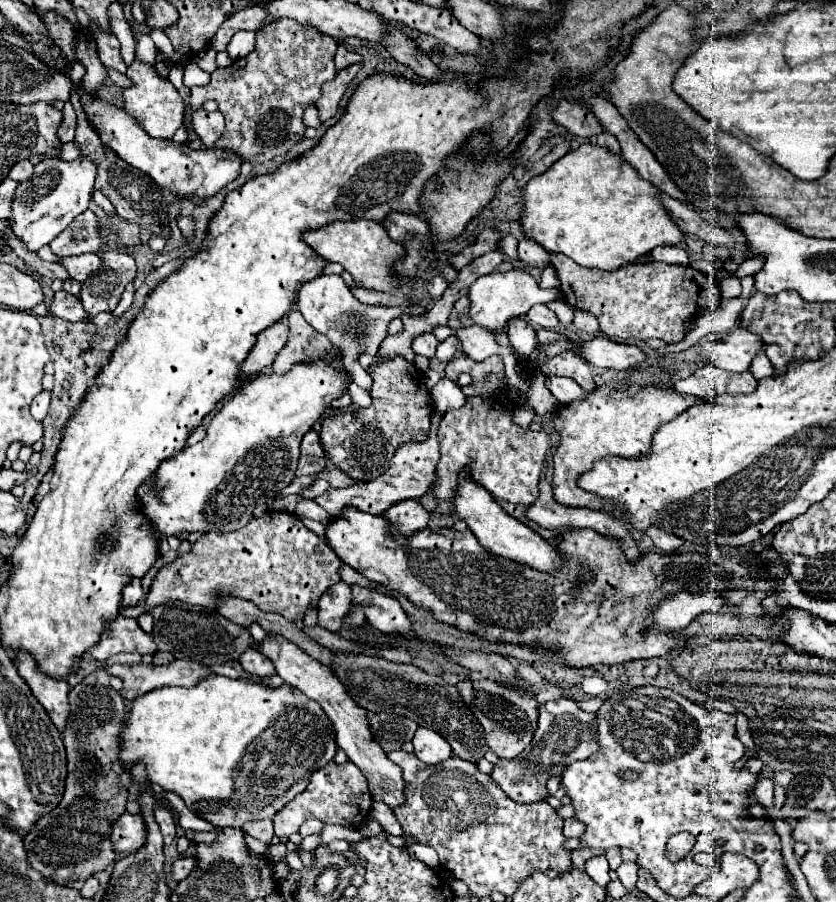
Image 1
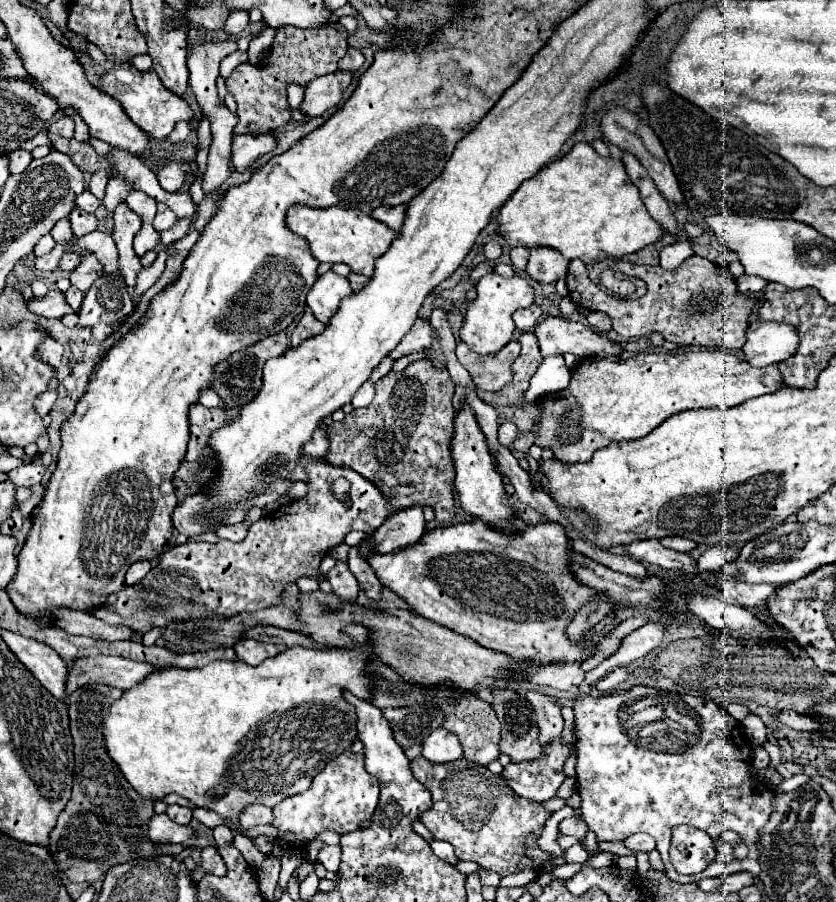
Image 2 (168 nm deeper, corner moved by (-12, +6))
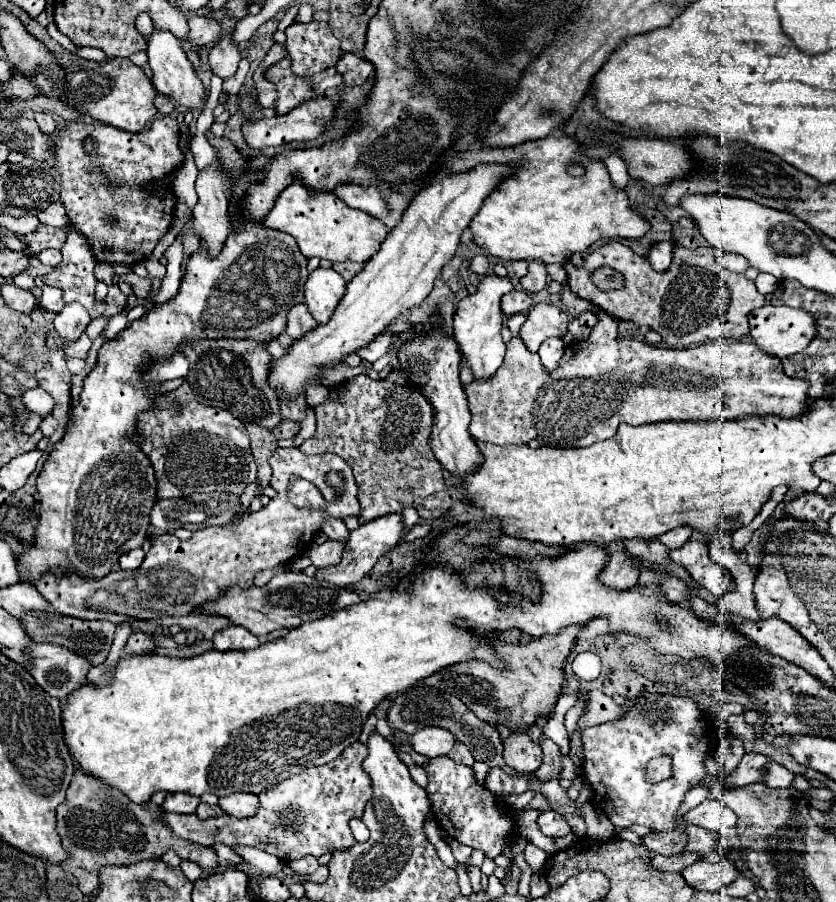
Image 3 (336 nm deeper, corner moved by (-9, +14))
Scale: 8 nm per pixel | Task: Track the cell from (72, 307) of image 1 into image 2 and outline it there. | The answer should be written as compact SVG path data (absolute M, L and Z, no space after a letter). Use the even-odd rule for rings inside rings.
M51 290L43 298L31 298L27 300L27 306L37 316L45 316L45 318L63 318L65 314L73 312L73 308L65 304L65 294L61 290Z

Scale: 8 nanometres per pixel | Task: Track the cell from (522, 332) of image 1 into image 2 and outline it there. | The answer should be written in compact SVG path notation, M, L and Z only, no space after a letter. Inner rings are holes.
M533 304L525 310L517 310L513 314L513 320L515 320L515 326L517 326L519 332L533 332L539 318L541 318L541 308L537 304Z

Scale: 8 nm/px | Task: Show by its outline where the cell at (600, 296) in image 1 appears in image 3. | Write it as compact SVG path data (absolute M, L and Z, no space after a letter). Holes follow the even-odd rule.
M620 242L612 244L618 246L618 258L610 260L610 266L622 272L624 286L620 290L602 292L592 282L592 272L608 264L608 252L602 254L600 248L598 252L588 254L580 268L572 266L570 262L566 264L570 290L618 320L632 320L640 326L648 326L650 330L658 332L662 342L666 342L670 348L690 348L718 338L742 340L748 336L748 314L766 302L766 298L756 290L754 282L744 274L722 270L716 264L710 248L688 250L676 246L668 272L658 274L650 268L646 258L636 256L628 246Z

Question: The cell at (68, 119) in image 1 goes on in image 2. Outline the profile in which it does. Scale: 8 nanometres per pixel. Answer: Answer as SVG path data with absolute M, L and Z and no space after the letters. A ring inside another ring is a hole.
M61 116L59 120L51 122L47 128L51 134L59 134L63 138L73 138L75 136L75 122L69 116Z

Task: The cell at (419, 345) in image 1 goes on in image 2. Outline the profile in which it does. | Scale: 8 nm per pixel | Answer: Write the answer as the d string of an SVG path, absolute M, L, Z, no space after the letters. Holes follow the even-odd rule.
M417 318L413 328L403 336L403 340L397 344L397 348L391 352L391 358L401 358L405 354L427 350L435 340L435 328L425 318Z

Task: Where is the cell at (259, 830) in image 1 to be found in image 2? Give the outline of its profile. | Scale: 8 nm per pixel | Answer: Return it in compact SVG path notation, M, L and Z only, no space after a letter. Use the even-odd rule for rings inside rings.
M251 804L241 814L241 828L243 830L249 830L249 828L255 828L255 826L261 826L261 824L271 824L271 822L273 822L273 812L267 806Z

